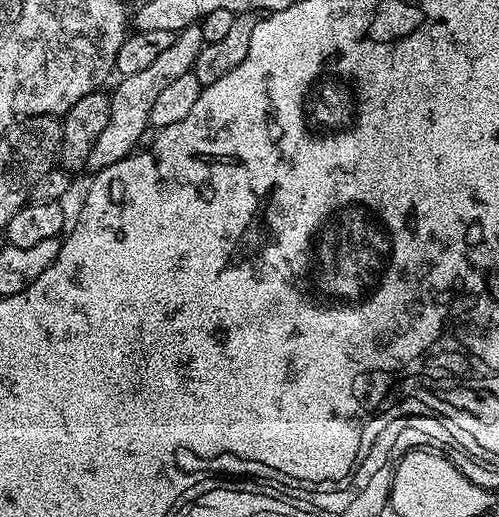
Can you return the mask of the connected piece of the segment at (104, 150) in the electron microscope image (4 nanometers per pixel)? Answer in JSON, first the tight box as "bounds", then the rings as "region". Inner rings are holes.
{"bounds":[86,24,206,171],"region":[[[199,24],[188,25],[176,34],[176,41],[150,63],[150,67],[142,67],[134,75],[124,77],[121,85],[110,93],[110,119],[106,119],[106,127],[102,130],[102,135],[94,143],[86,162],[87,168],[92,171],[99,171],[118,163],[123,157],[129,156],[132,149],[140,141],[144,129],[149,128],[148,116],[150,115],[150,106],[154,103],[154,98],[166,88],[166,83],[178,79],[178,75],[189,72],[192,65],[198,59],[202,47],[206,42],[202,39],[202,31]]]}

